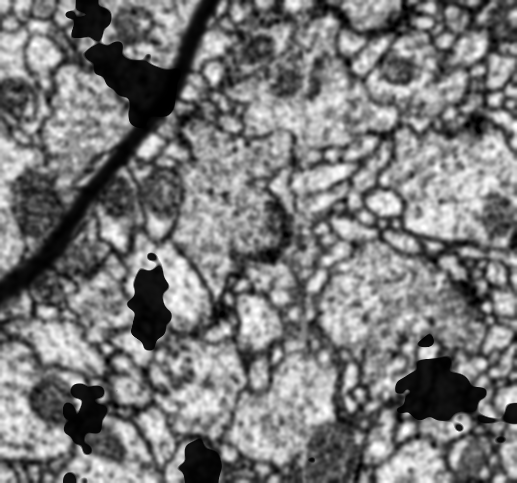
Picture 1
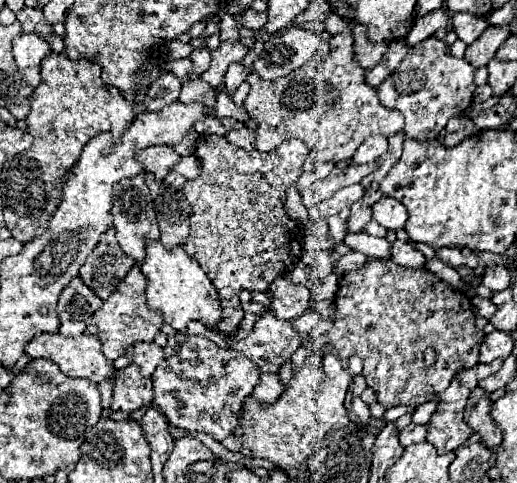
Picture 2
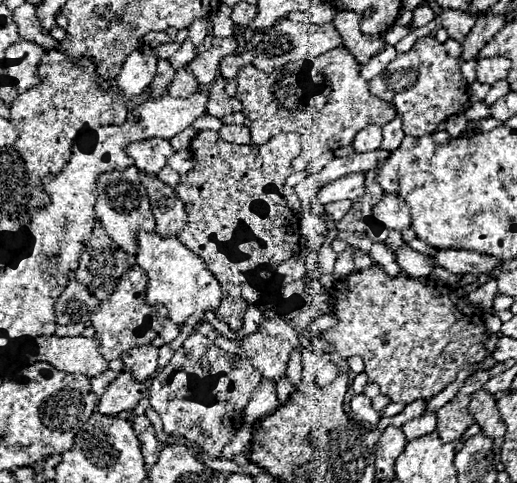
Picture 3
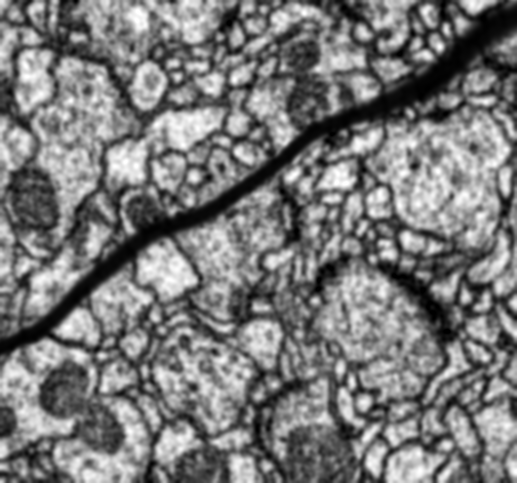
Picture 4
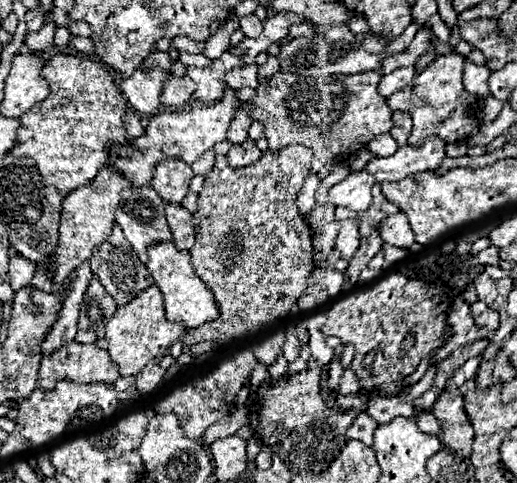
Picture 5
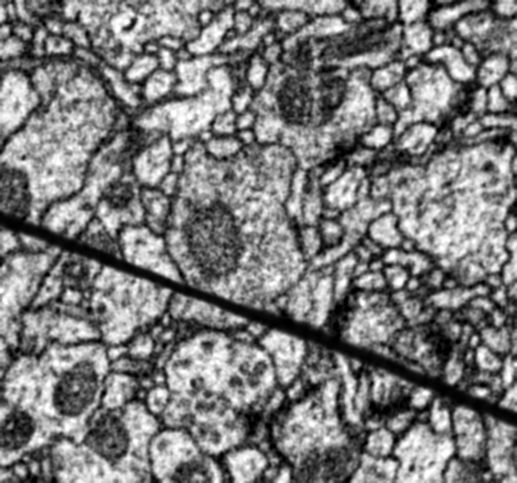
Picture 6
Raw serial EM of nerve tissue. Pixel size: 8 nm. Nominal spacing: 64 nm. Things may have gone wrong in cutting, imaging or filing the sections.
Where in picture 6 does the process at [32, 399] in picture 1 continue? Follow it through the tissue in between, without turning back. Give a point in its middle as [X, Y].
[50, 397]

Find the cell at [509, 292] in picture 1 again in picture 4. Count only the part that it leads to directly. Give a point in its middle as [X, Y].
[486, 331]

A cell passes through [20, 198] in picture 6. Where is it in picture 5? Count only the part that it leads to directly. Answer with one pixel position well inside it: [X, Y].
[62, 139]

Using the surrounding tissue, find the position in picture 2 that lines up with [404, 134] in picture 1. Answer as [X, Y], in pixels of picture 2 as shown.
[411, 143]

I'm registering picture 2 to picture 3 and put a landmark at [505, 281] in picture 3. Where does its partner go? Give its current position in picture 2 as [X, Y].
[491, 272]

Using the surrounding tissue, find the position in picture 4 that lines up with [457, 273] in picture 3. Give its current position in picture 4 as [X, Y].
[425, 260]

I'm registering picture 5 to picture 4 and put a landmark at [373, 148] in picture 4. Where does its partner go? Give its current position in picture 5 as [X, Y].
[393, 178]

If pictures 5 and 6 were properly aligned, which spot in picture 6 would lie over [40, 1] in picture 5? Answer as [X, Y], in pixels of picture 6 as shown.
[33, 10]

